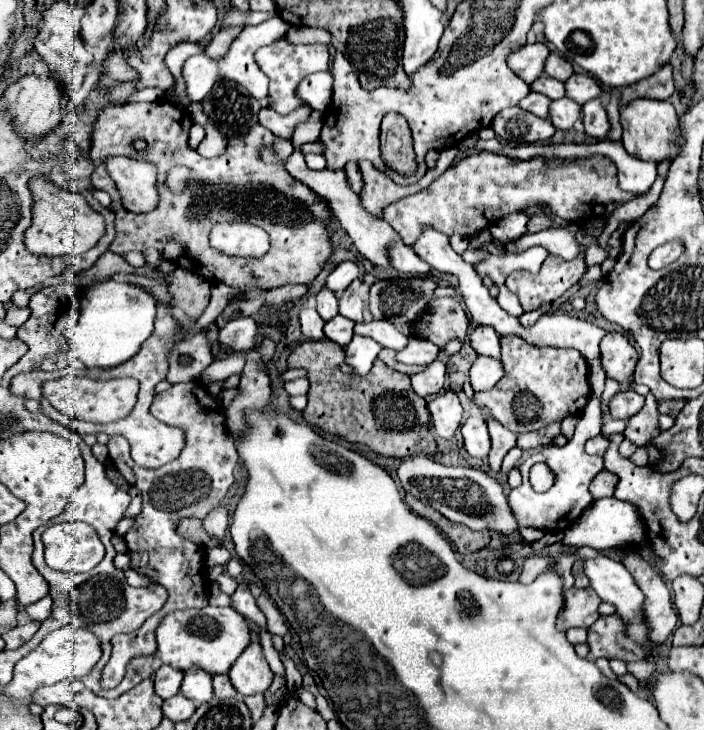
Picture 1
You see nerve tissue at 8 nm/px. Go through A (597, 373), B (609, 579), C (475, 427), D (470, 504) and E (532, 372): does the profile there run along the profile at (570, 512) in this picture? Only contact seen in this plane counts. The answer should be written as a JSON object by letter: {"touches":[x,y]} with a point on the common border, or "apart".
{"A":{"touches":[599,404]},"B":"apart","C":"apart","D":{"touches":[511,512]},"E":{"touches":[585,404]}}

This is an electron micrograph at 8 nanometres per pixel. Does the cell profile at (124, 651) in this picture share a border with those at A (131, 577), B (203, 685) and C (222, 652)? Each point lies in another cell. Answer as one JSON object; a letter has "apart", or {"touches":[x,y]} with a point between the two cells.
{"A":{"touches":[142,574]},"B":"apart","C":{"touches":[168,614]}}

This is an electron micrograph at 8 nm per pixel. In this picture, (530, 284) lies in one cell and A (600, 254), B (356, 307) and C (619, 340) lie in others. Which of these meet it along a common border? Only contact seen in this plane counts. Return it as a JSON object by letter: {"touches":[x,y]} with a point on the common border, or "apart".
{"A":{"touches":[584,258]},"B":"apart","C":"apart"}

